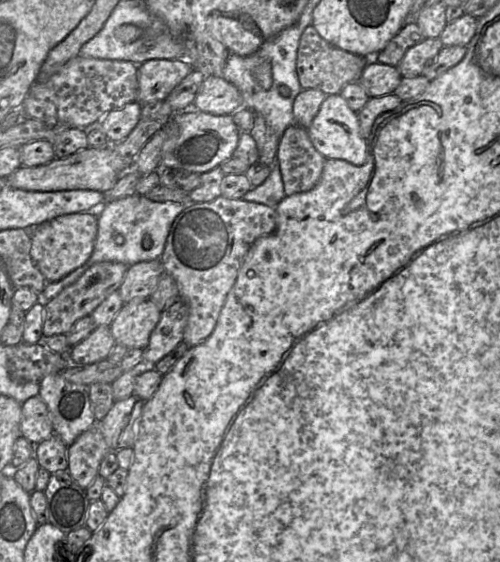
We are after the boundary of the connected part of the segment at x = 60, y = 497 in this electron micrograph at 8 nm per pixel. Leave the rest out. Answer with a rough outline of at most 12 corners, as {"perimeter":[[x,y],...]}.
{"perimeter":[[67,470],[50,473],[51,524],[65,534],[86,525],[90,500]]}

